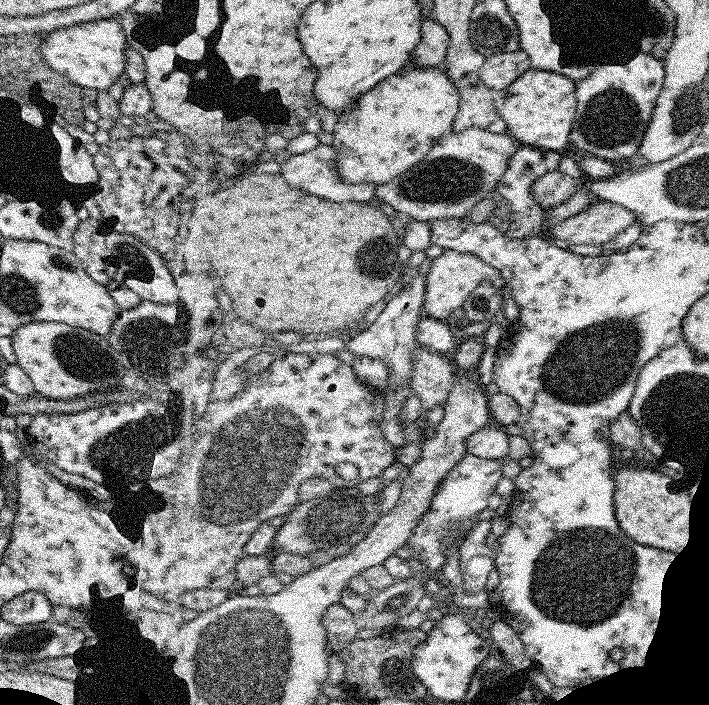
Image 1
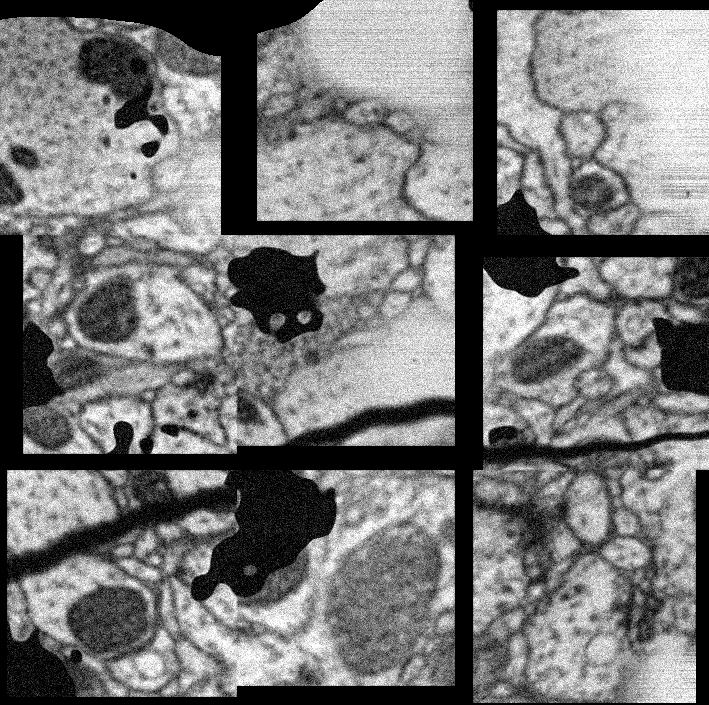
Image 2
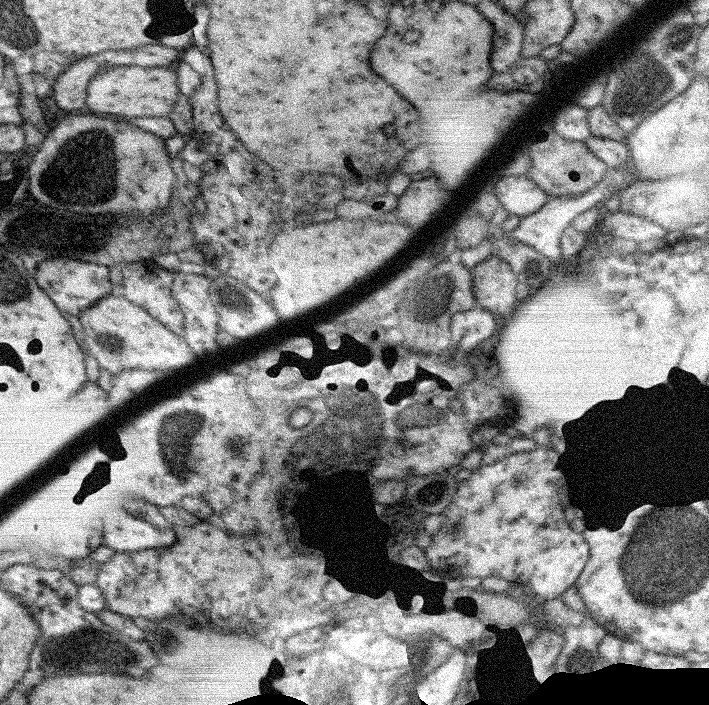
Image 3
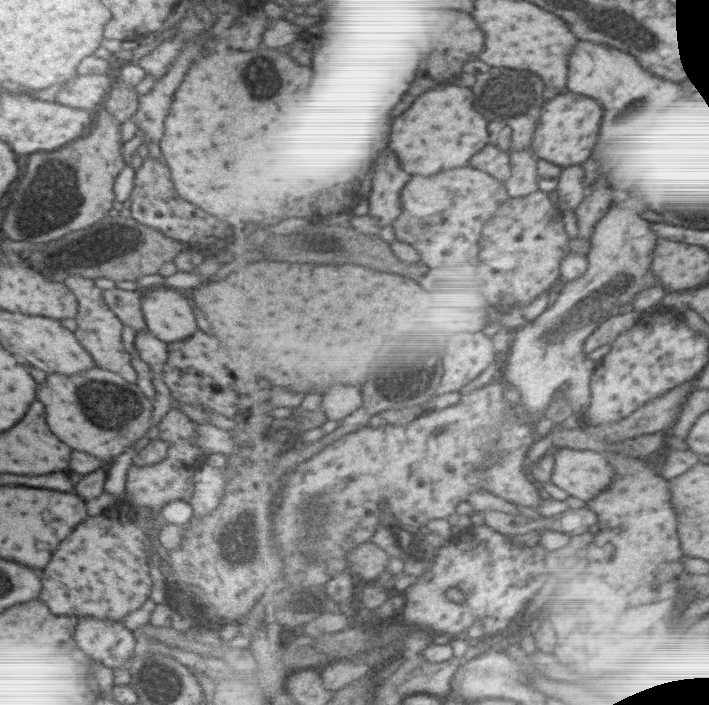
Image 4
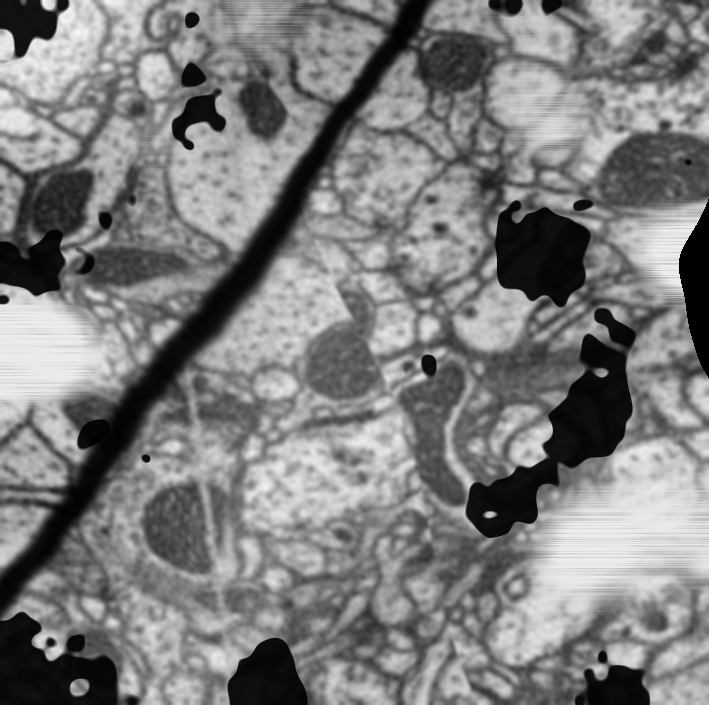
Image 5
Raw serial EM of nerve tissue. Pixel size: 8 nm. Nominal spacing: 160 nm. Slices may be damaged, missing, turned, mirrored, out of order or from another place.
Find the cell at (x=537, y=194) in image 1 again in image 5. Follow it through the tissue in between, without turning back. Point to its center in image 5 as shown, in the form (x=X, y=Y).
(x=448, y=233)

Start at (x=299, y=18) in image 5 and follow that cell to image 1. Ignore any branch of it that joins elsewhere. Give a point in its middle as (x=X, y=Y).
(x=367, y=28)

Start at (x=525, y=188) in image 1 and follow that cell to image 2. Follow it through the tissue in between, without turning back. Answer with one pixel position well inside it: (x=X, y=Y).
(x=637, y=319)

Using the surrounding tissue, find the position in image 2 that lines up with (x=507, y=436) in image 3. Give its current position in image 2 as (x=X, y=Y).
(x=558, y=562)

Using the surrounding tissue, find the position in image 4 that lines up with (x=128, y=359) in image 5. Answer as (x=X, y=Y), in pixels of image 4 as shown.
(x=119, y=332)

